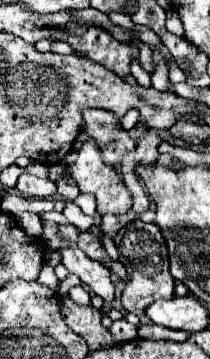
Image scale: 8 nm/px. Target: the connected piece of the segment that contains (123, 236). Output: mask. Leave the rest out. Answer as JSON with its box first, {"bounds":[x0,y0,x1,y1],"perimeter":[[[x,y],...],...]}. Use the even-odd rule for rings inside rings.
{"bounds":[114,220,174,324],"perimeter":[[[134,220],[118,230],[114,242],[120,252],[120,262],[124,264],[126,274],[128,274],[128,282],[122,292],[122,306],[124,306],[124,310],[134,312],[142,324],[148,324],[150,318],[146,318],[144,308],[158,298],[174,296],[174,278],[170,274],[168,250],[166,250],[162,230],[156,224],[146,224],[142,220]]]}

